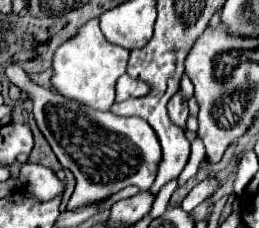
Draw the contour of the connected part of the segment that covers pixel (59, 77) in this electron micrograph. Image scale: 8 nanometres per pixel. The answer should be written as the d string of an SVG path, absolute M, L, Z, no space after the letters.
M92 18L56 48L52 58L52 88L68 100L78 100L84 106L108 112L116 98L116 80L126 72L126 64L128 50L108 42L98 26L98 18Z

